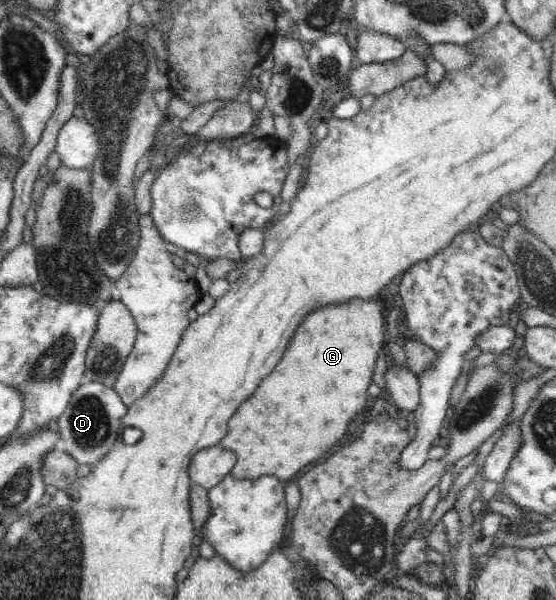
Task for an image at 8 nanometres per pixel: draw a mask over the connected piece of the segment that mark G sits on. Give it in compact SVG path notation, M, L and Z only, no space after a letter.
M363 299L329 304L305 316L287 344L283 358L275 366L275 372L271 372L259 384L257 392L253 392L253 396L237 408L235 416L229 419L227 434L218 442L219 446L236 454L236 463L230 474L239 480L253 480L263 475L275 476L281 481L291 480L307 464L315 462L333 444L337 444L337 440L349 429L349 422L367 402L367 388L371 386L379 350L387 343L384 323L381 308L376 302Z

